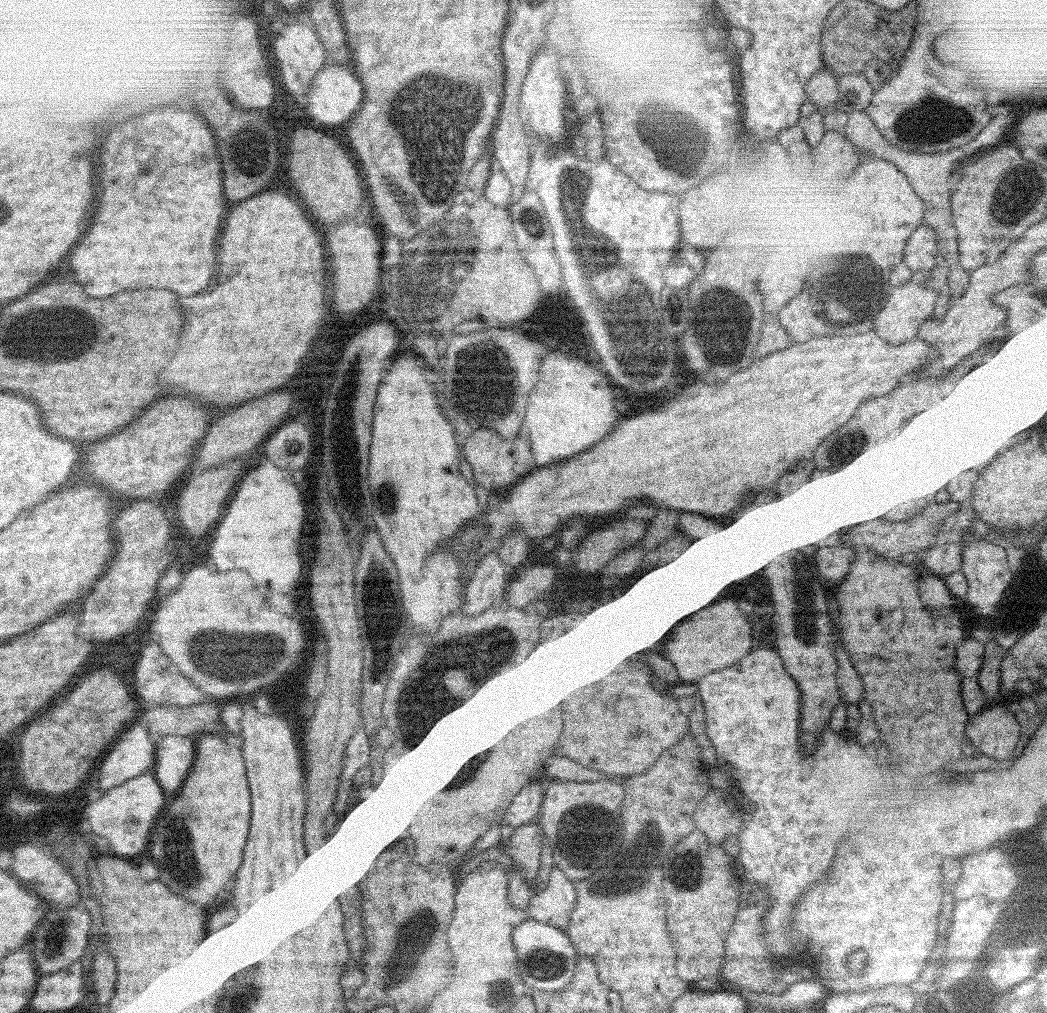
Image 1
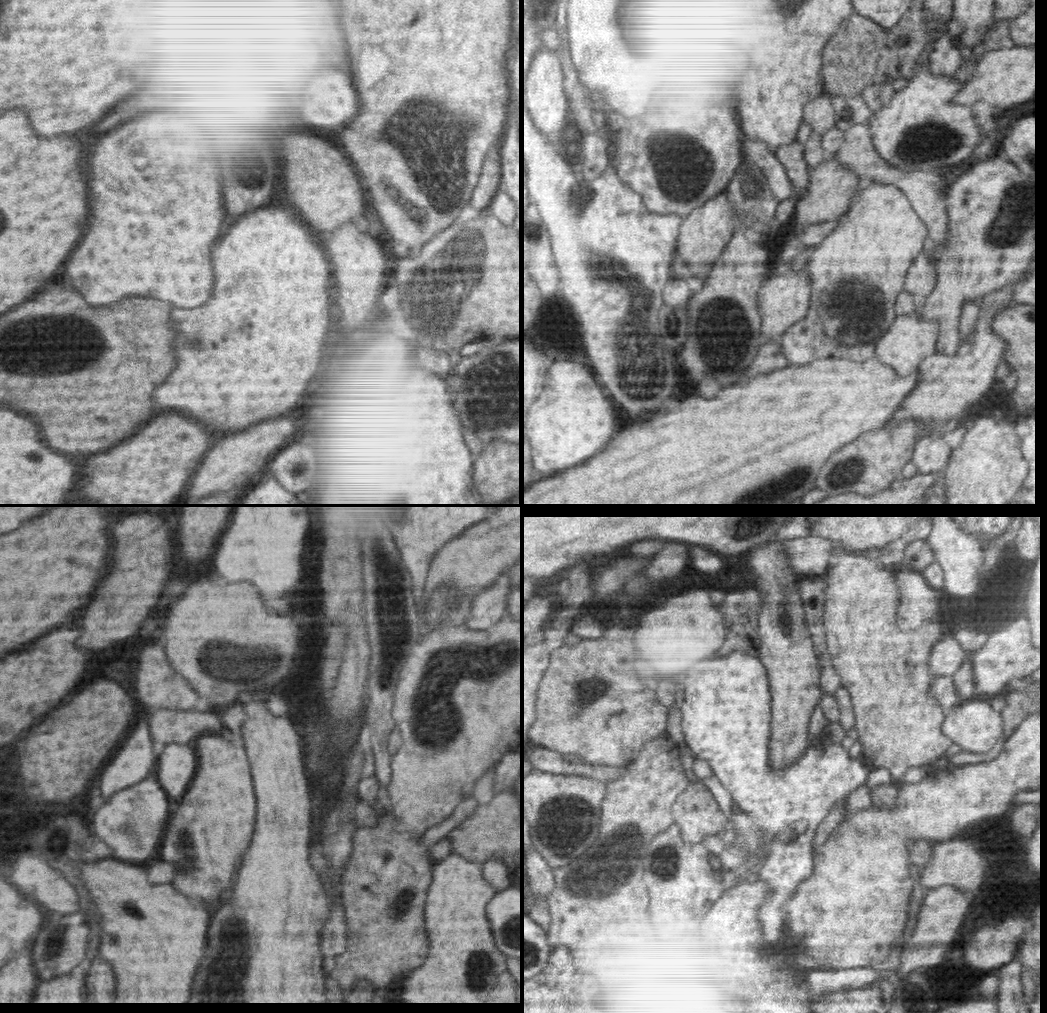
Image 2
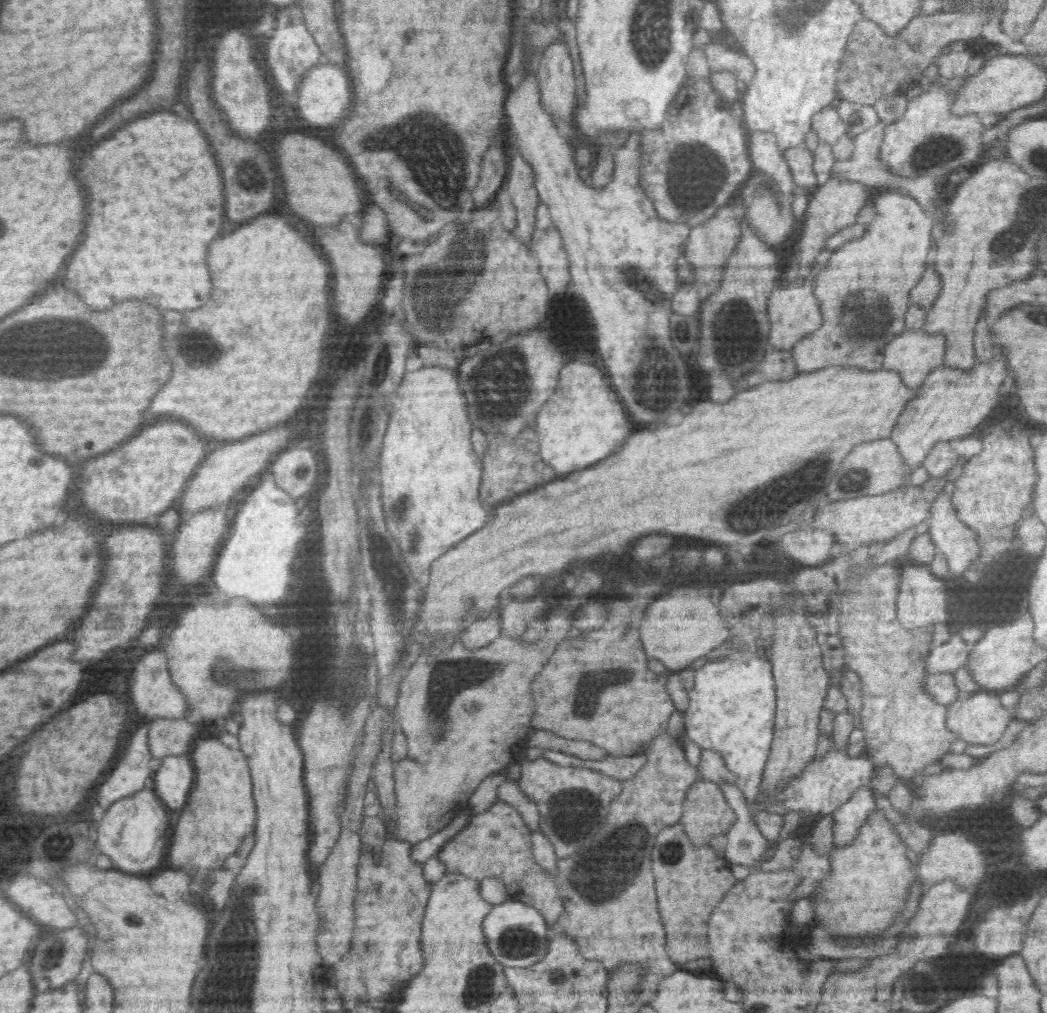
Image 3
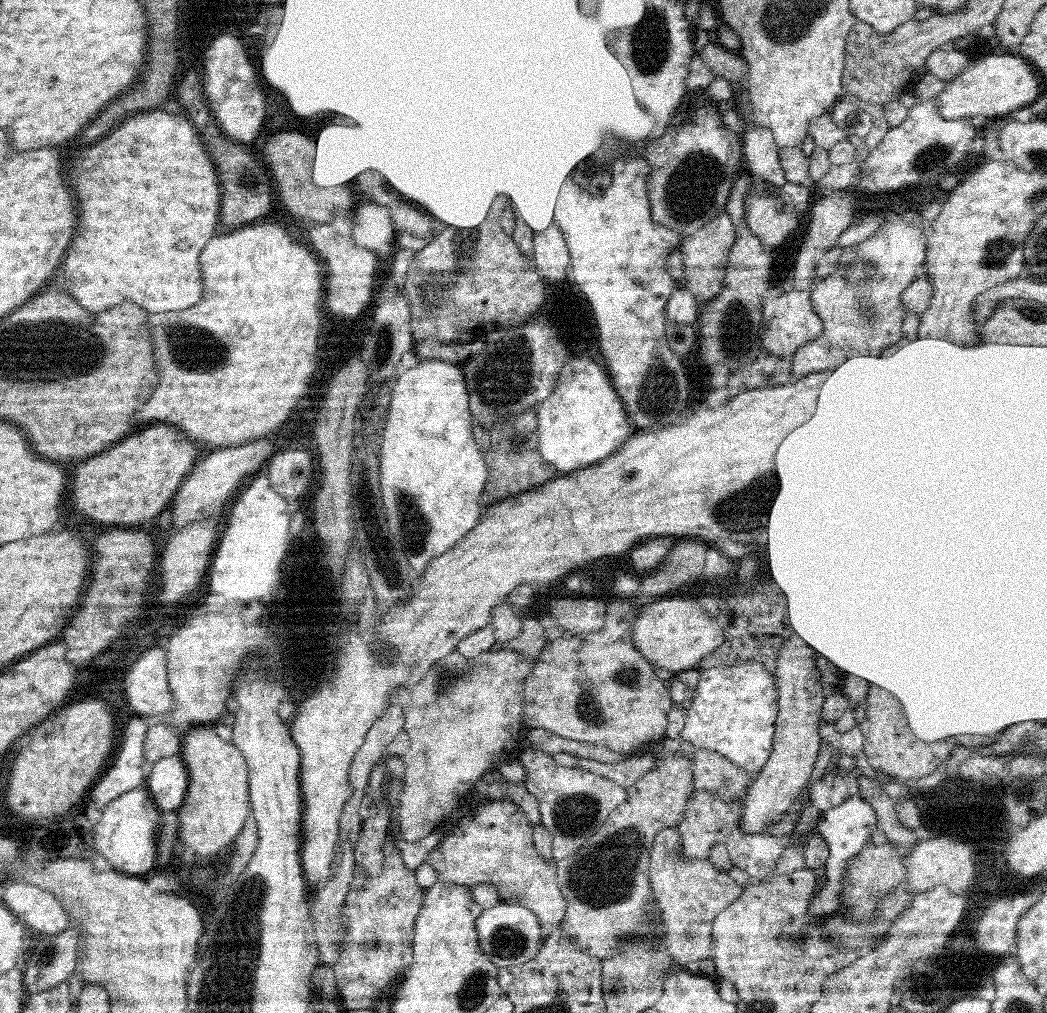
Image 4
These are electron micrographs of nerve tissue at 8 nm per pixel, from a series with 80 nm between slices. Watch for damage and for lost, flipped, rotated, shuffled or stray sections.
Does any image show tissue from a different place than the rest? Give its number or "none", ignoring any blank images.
none

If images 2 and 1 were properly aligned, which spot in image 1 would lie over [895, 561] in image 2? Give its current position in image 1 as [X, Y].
[916, 570]

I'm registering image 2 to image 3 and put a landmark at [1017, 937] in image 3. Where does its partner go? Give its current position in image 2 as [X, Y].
[1010, 947]

